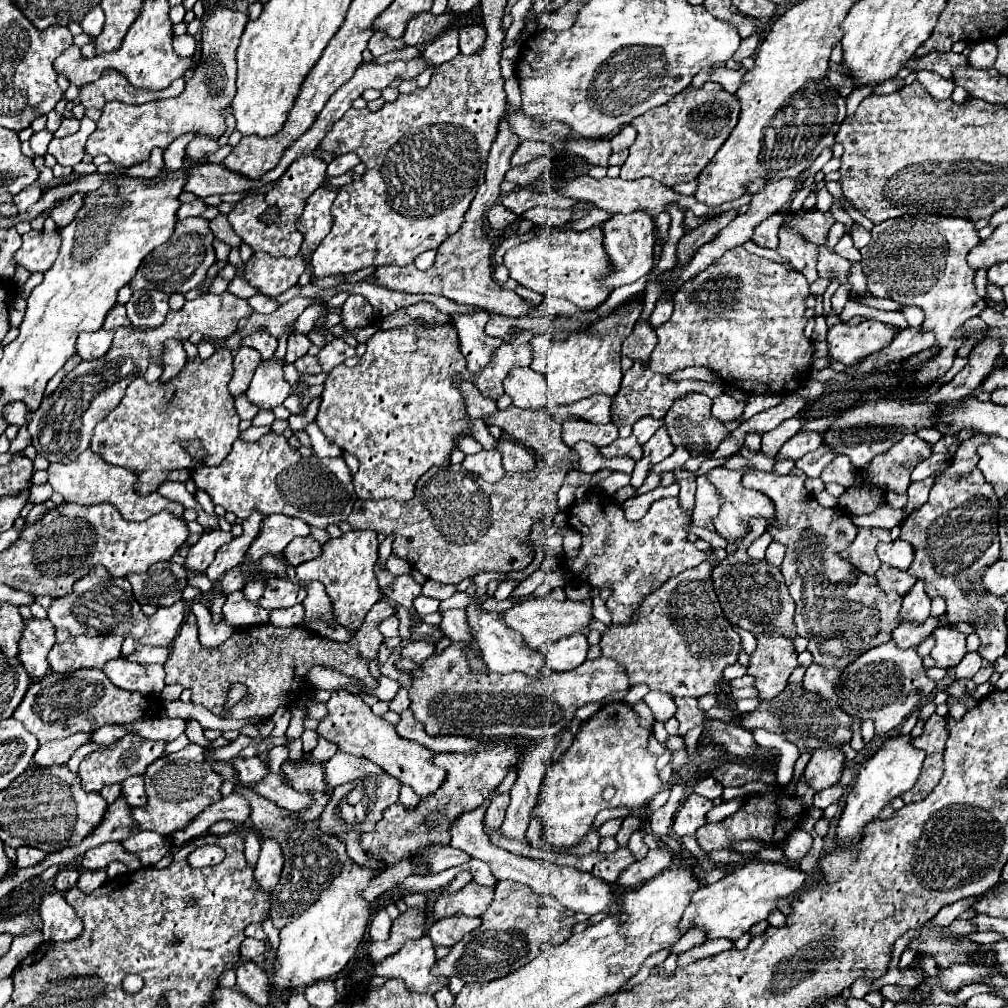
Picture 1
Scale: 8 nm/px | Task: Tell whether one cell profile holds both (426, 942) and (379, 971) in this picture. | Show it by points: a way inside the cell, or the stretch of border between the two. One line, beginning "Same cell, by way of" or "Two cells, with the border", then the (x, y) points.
Same cell, by way of (405, 961)

